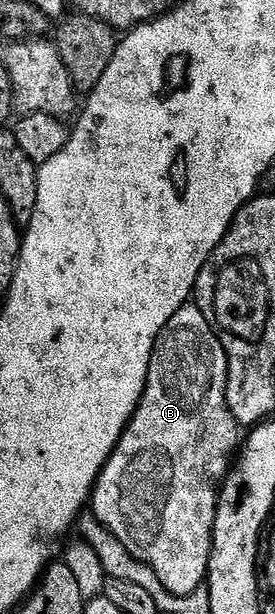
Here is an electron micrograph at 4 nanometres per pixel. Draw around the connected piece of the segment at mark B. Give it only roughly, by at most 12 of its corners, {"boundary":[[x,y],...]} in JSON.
{"boundary":[[196,303],[155,342],[92,515],[176,596],[206,583],[243,429]]}

